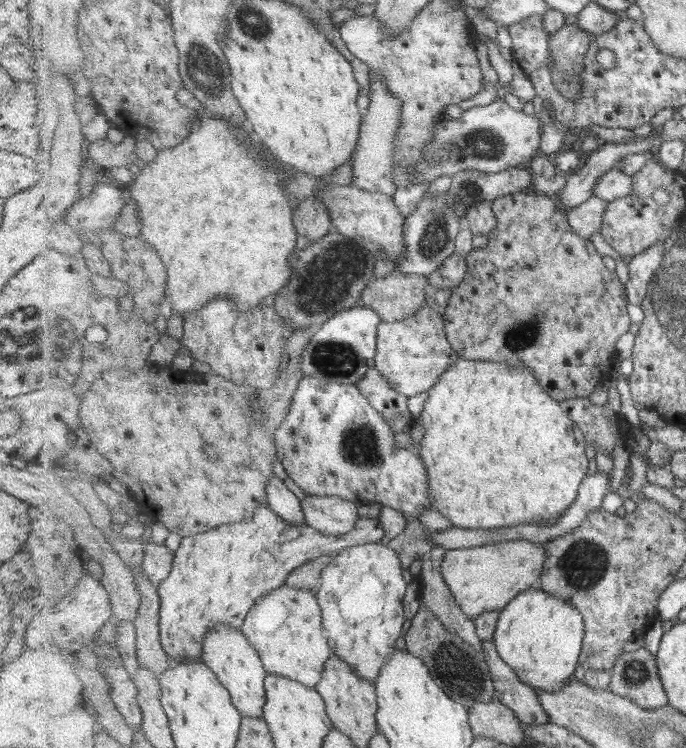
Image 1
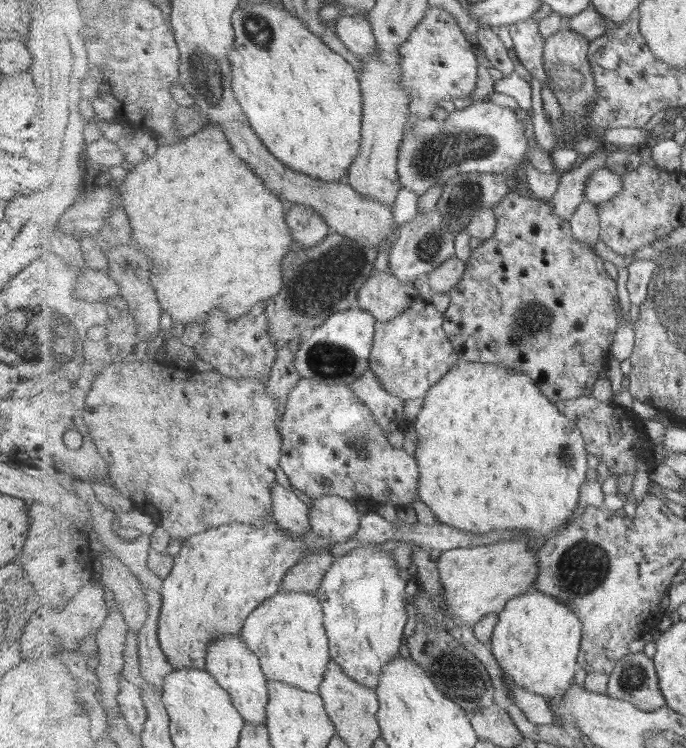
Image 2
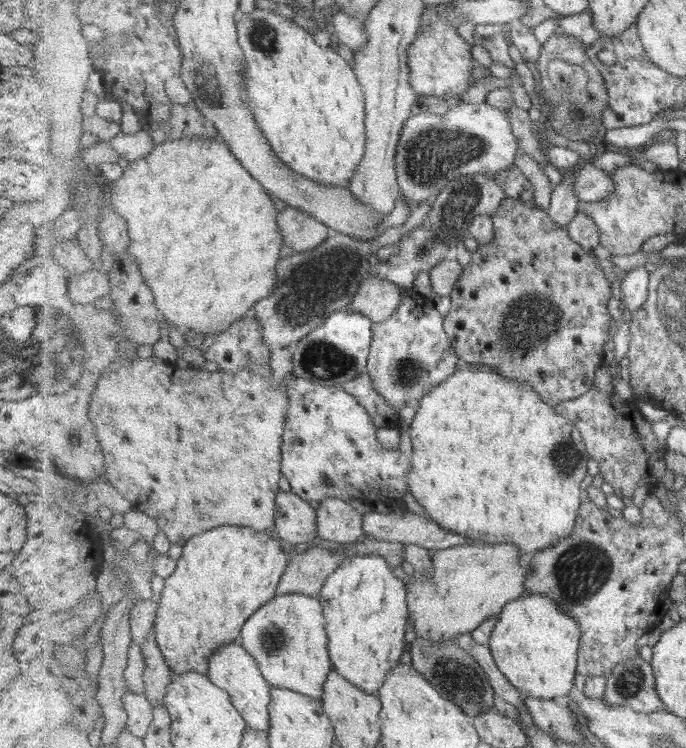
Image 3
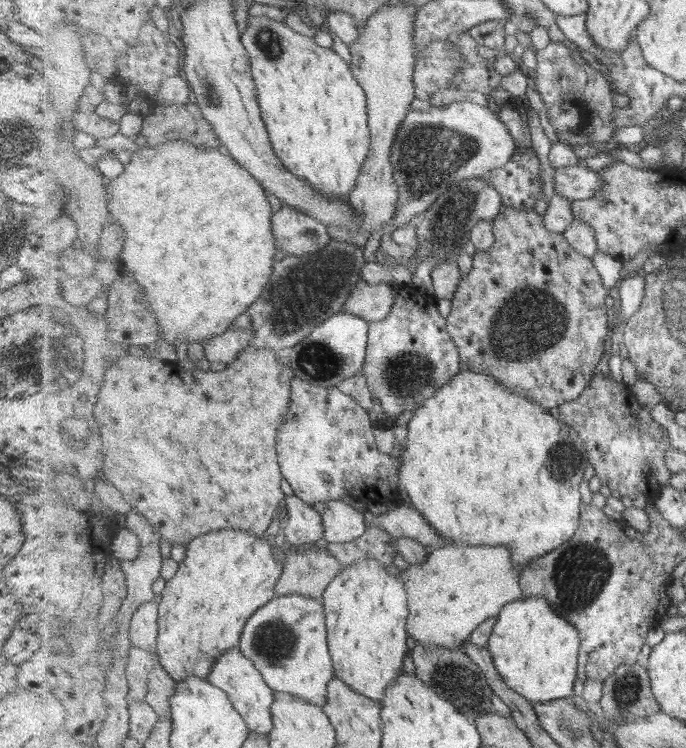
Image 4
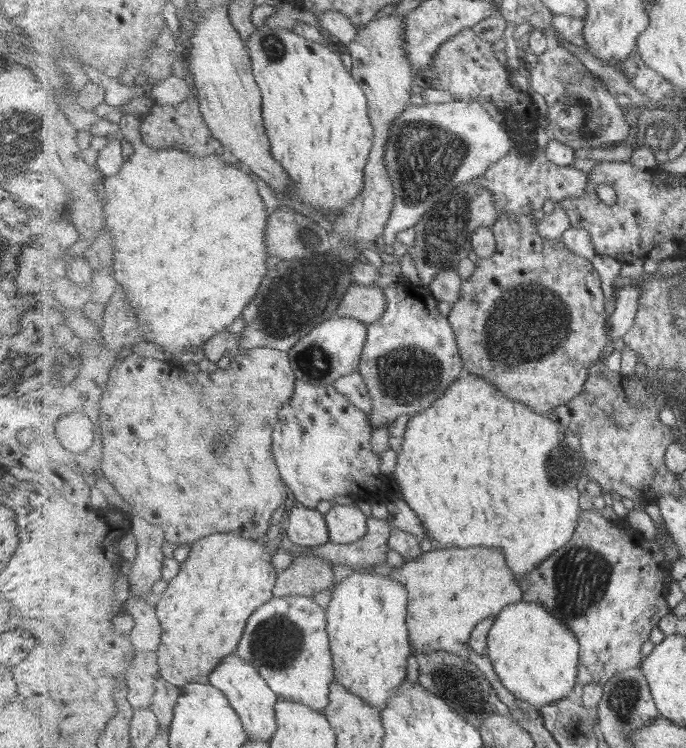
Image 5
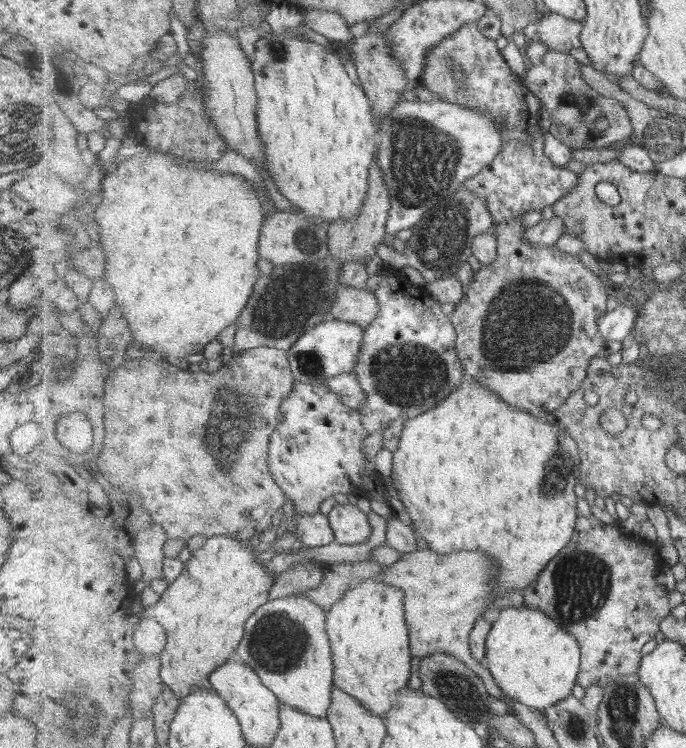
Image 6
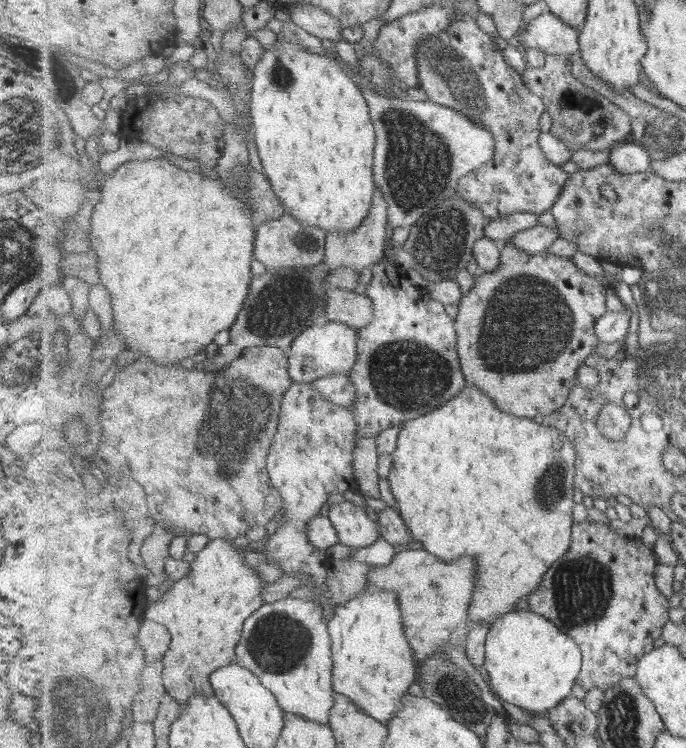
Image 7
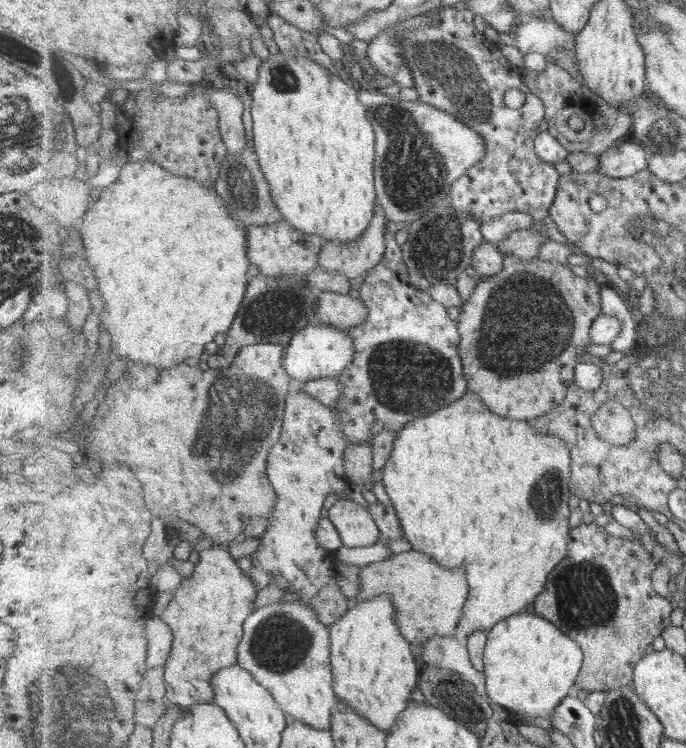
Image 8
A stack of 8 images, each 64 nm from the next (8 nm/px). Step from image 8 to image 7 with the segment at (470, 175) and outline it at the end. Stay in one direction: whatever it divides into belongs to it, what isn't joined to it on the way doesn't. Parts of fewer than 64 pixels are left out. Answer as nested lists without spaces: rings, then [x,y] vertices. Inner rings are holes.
[[[469,13],[455,15],[444,32],[431,36],[422,46],[418,46],[416,58],[420,83],[425,86],[431,100],[467,114],[471,120],[477,120],[477,124],[489,128],[497,140],[497,150],[493,159],[484,167],[465,176],[457,185],[455,195],[465,198],[467,202],[473,202],[491,220],[526,211],[541,216],[545,214],[544,210],[552,209],[568,184],[570,175],[565,174],[559,165],[552,164],[541,150],[542,132],[539,120],[547,111],[546,105],[528,88],[522,75],[505,61],[502,50],[491,40],[491,36],[479,30],[475,16]],[[511,93],[520,97],[519,104],[509,102]]]

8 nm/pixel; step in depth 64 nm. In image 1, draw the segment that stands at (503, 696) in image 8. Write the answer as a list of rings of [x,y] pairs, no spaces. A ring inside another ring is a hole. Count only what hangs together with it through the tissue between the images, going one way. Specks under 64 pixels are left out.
[[[529,588],[517,595],[502,611],[494,644],[499,656],[513,668],[521,682],[534,689],[557,692],[573,677],[586,635],[580,609],[541,588]]]

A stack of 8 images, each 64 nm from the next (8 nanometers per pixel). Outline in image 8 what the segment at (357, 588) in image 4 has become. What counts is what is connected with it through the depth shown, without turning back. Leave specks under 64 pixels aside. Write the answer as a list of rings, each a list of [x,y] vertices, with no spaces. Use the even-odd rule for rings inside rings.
[[[389,594],[375,596],[365,602],[353,601],[352,606],[344,614],[343,619],[330,628],[332,638],[332,669],[334,674],[334,691],[340,700],[353,710],[365,716],[377,728],[390,732],[397,724],[403,710],[409,708],[409,698],[413,690],[421,682],[421,665],[416,650],[404,638],[401,626],[397,624],[397,608],[393,596]]]

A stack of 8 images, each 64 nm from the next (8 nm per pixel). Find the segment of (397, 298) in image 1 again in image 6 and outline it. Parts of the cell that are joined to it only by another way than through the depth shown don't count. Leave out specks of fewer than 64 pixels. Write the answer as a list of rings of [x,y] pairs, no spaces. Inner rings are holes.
[[[341,286],[329,318],[353,322],[366,328],[377,319],[379,309],[375,291]]]

